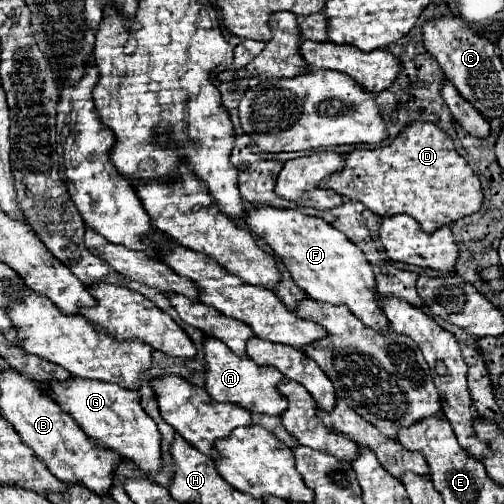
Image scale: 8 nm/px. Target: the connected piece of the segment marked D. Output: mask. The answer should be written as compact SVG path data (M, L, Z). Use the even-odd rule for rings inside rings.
M426 122L408 126L390 146L352 150L344 170L324 178L319 187L358 200L382 218L408 214L420 222L424 232L434 232L478 212L484 198L478 176L456 152L454 140L436 124Z

